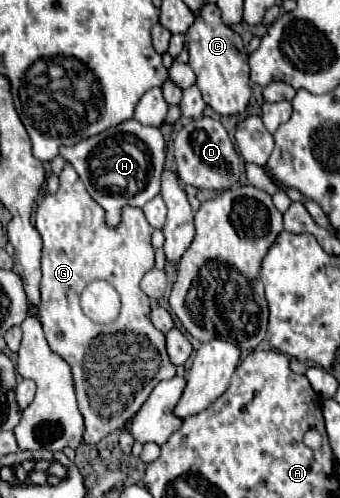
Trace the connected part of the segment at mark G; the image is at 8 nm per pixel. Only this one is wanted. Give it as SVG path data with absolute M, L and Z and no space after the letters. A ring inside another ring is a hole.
M68 162L64 164L64 170L60 174L58 192L56 194L50 194L48 190L44 192L44 200L40 202L34 218L36 218L36 228L44 240L42 282L40 282L42 302L36 310L36 316L44 326L44 334L52 352L64 356L64 360L68 360L68 364L72 366L78 406L86 422L84 442L96 444L112 430L122 428L136 414L140 404L144 404L144 400L160 380L168 380L176 376L176 366L170 362L166 354L166 338L150 322L148 316L150 298L140 290L140 280L144 272L148 272L148 268L154 268L154 248L150 242L154 228L146 222L142 208L134 208L134 206L122 208L122 220L116 228L108 226L104 208L92 200L80 176ZM92 284L98 286L109 284L118 292L122 300L122 308L112 324L96 324L82 312L80 294L86 286Z

